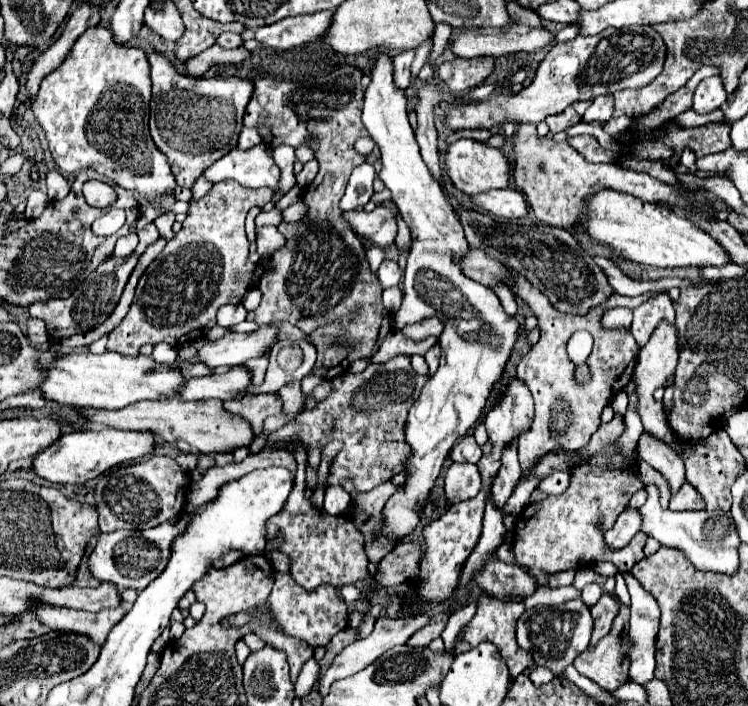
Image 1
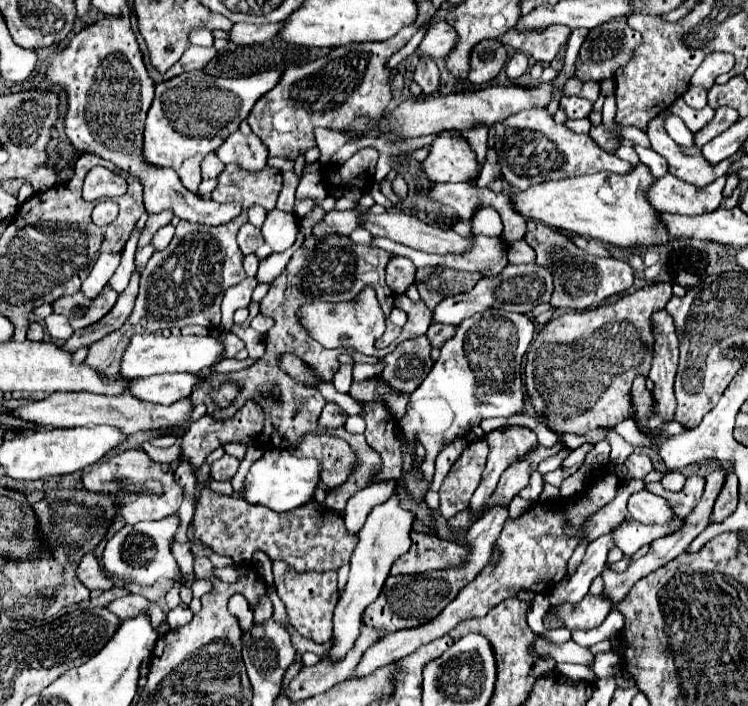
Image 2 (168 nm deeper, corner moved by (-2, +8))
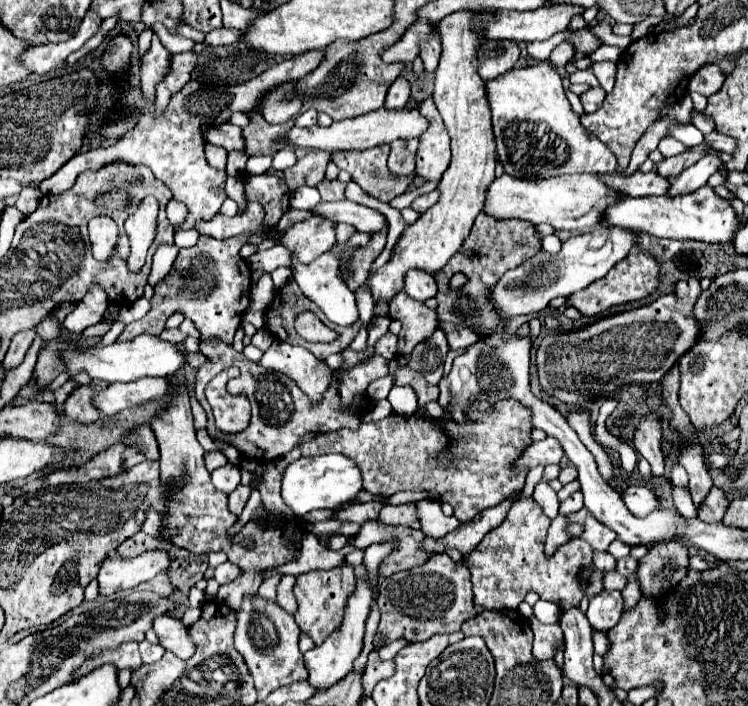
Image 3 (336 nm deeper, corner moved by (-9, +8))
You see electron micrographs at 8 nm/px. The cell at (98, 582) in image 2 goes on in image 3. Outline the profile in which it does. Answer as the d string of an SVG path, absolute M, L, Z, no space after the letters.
M164 549L146 551L134 559L106 559L97 581L100 595L114 595L152 579L170 567L170 555Z

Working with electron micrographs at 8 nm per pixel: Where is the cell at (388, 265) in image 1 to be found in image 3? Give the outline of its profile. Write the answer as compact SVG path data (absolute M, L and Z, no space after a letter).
M408 271L406 275L406 281L404 281L404 291L416 299L416 301L426 301L426 299L432 299L436 293L438 293L438 285L434 281L432 275L424 273L424 271Z

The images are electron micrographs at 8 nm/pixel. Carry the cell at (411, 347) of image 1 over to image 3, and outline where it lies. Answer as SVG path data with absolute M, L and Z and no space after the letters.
M404 291L398 293L390 303L388 315L390 319L398 319L402 323L402 331L398 335L398 351L402 355L410 355L414 345L428 339L438 329L436 311L428 309L420 301L410 299Z

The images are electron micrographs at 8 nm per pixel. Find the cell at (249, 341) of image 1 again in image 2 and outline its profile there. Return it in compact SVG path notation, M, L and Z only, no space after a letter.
M133 335L131 343L121 359L121 375L127 379L149 377L157 373L199 373L207 371L213 363L217 363L223 355L223 339L221 337L163 337L163 335Z

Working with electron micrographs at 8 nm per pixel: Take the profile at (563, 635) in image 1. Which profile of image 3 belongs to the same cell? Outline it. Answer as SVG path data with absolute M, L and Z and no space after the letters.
M602 591L590 601L588 613L586 613L592 629L608 631L618 623L622 617L622 593L618 591Z

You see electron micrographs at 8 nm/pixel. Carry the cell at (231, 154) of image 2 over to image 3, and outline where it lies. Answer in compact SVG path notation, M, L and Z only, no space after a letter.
M214 123L214 125L202 125L202 131L206 131L206 141L224 147L226 151L242 151L244 149L244 139L240 127L232 123Z

